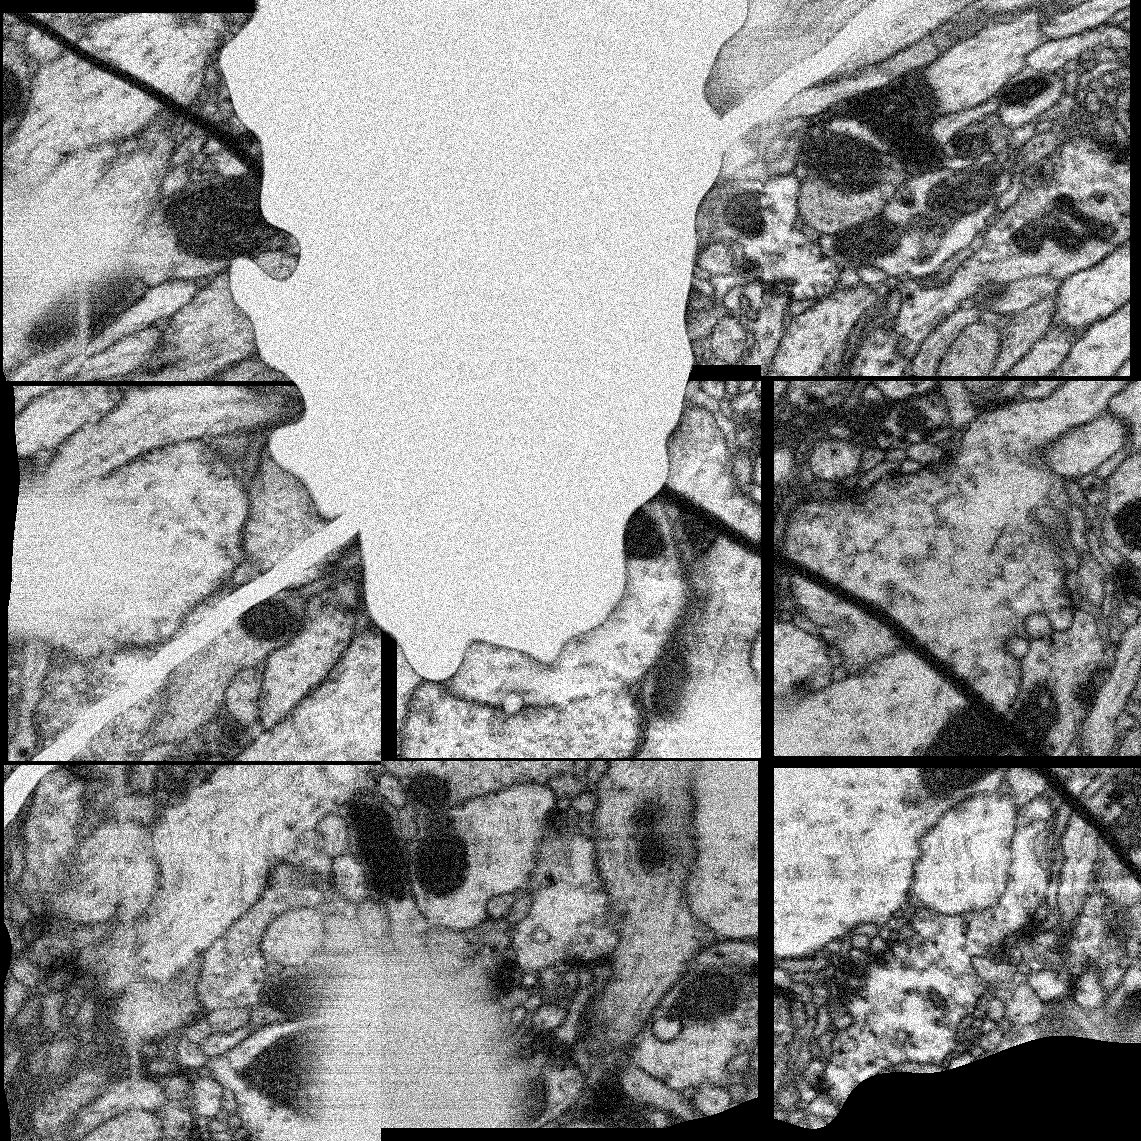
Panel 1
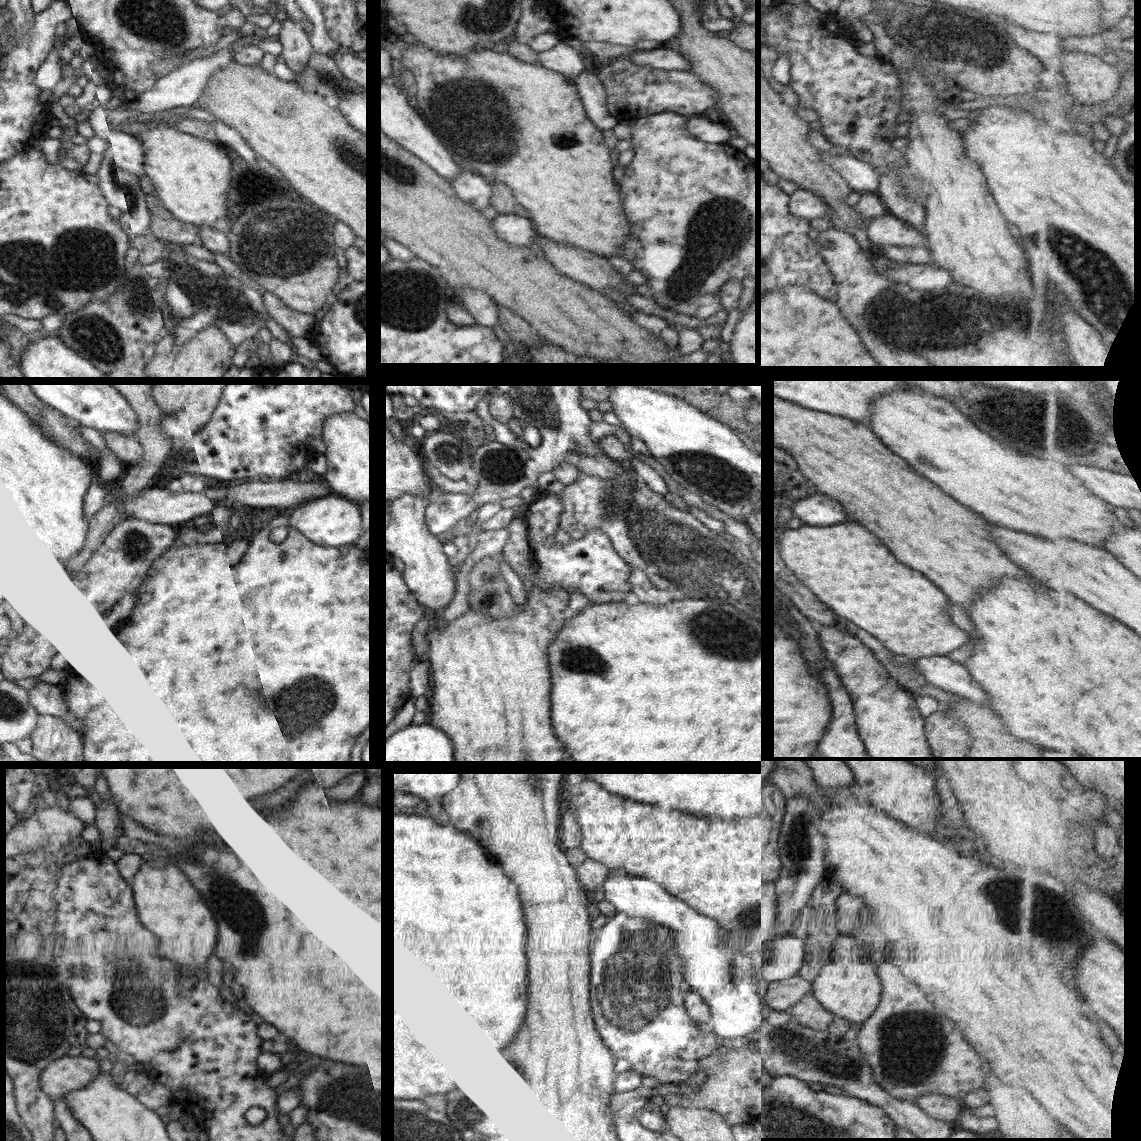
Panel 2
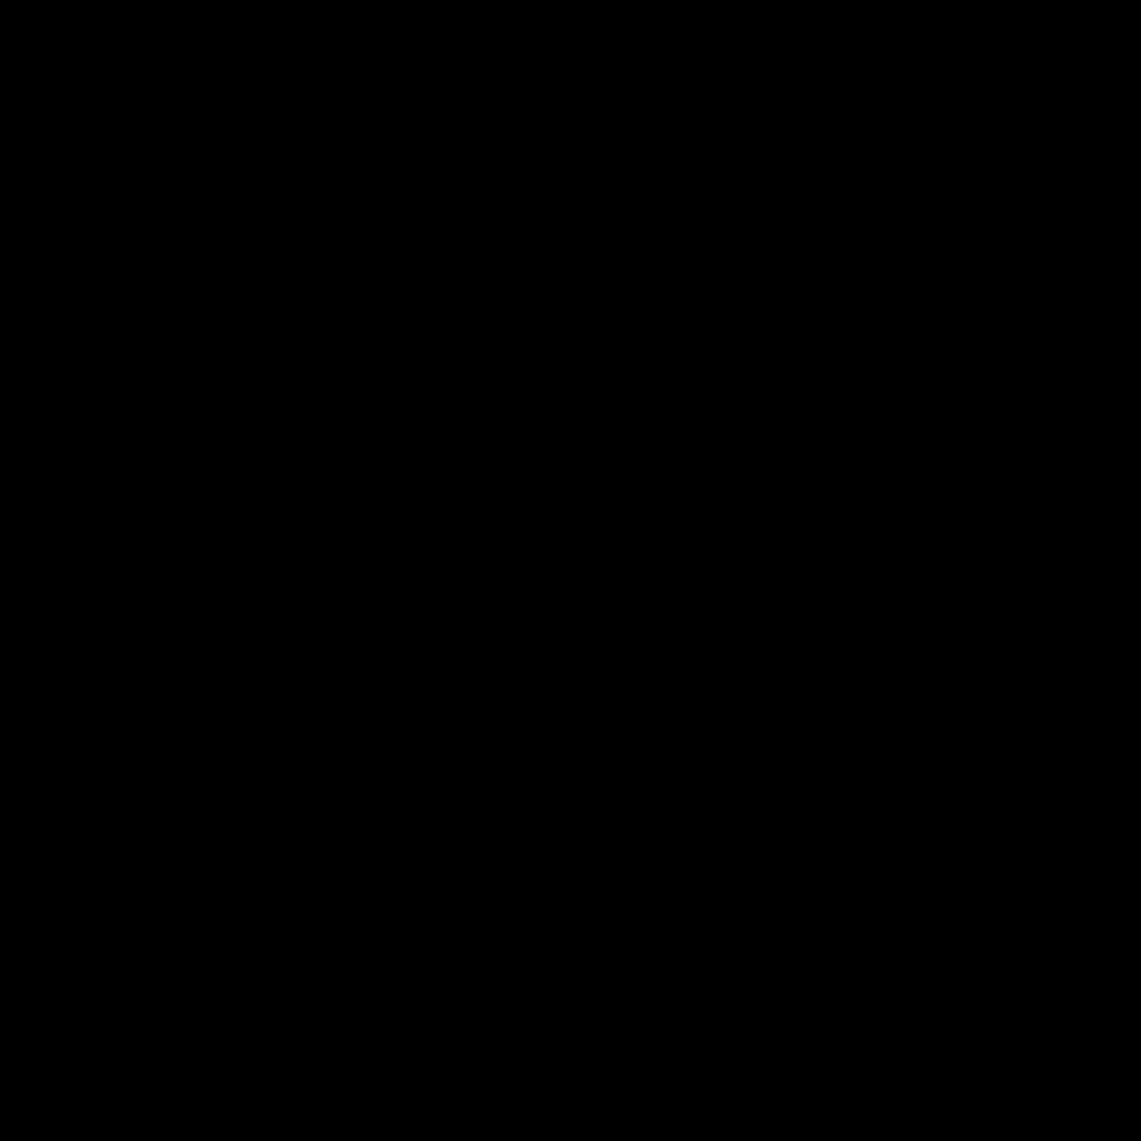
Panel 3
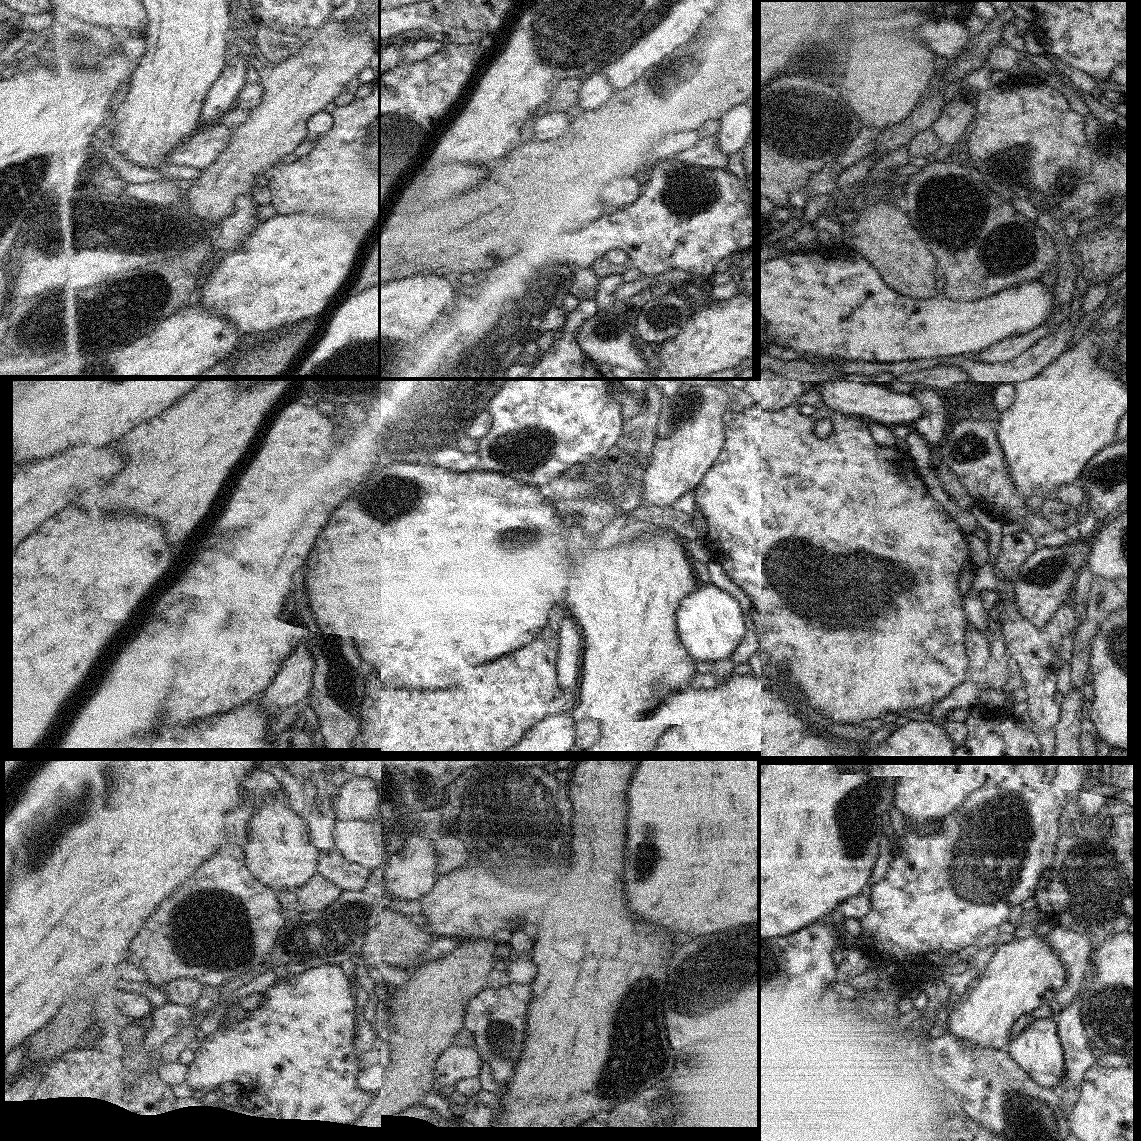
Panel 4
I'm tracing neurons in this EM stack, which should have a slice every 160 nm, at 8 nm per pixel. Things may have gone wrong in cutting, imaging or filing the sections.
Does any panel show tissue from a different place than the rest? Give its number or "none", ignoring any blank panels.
none

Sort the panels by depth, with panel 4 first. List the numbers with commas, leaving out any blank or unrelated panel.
4, 2, 1

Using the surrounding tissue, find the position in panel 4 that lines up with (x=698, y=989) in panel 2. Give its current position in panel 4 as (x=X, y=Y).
(x=460, y=843)

